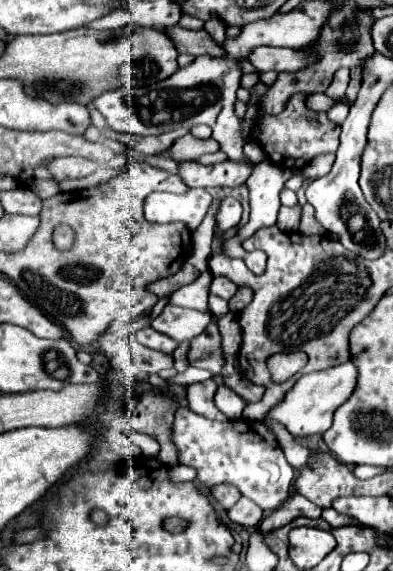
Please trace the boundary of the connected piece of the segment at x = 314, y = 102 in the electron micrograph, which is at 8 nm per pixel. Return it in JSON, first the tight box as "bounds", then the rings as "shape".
{"bounds":[306,93,350,112],"shape":[[[314,93],[310,94],[310,96],[306,96],[306,106],[308,106],[310,110],[316,112],[326,112],[328,108],[331,108],[337,102],[350,103],[346,96],[343,96],[342,98],[337,100],[329,98],[324,93]]]}

